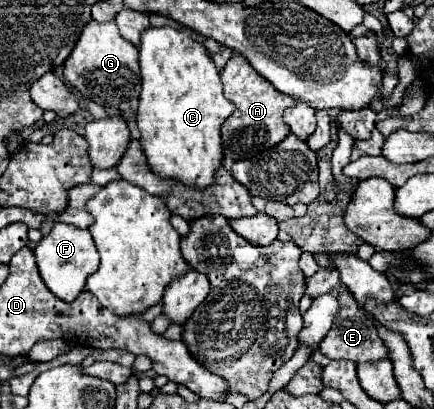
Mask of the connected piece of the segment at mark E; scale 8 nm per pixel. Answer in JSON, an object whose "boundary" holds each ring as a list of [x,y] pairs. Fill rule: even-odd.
{"boundary":[[[341,284],[335,286],[337,292],[341,292],[341,310],[331,326],[331,330],[327,332],[327,336],[323,338],[323,342],[319,344],[321,354],[325,354],[331,360],[341,360],[341,358],[349,358],[353,362],[375,362],[381,358],[387,358],[387,348],[383,346],[381,338],[377,336],[375,326],[371,324],[371,320],[367,318],[367,314],[359,308],[359,304],[355,302],[355,298],[351,296],[351,292]]]}

